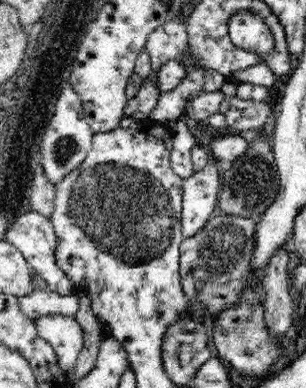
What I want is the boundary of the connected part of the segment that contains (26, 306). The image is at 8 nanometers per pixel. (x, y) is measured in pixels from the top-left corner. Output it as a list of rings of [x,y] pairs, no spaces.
[[[35,288],[30,294],[18,297],[18,305],[23,314],[33,320],[55,313],[75,316],[79,307],[79,297],[77,293],[61,295],[48,289]]]

